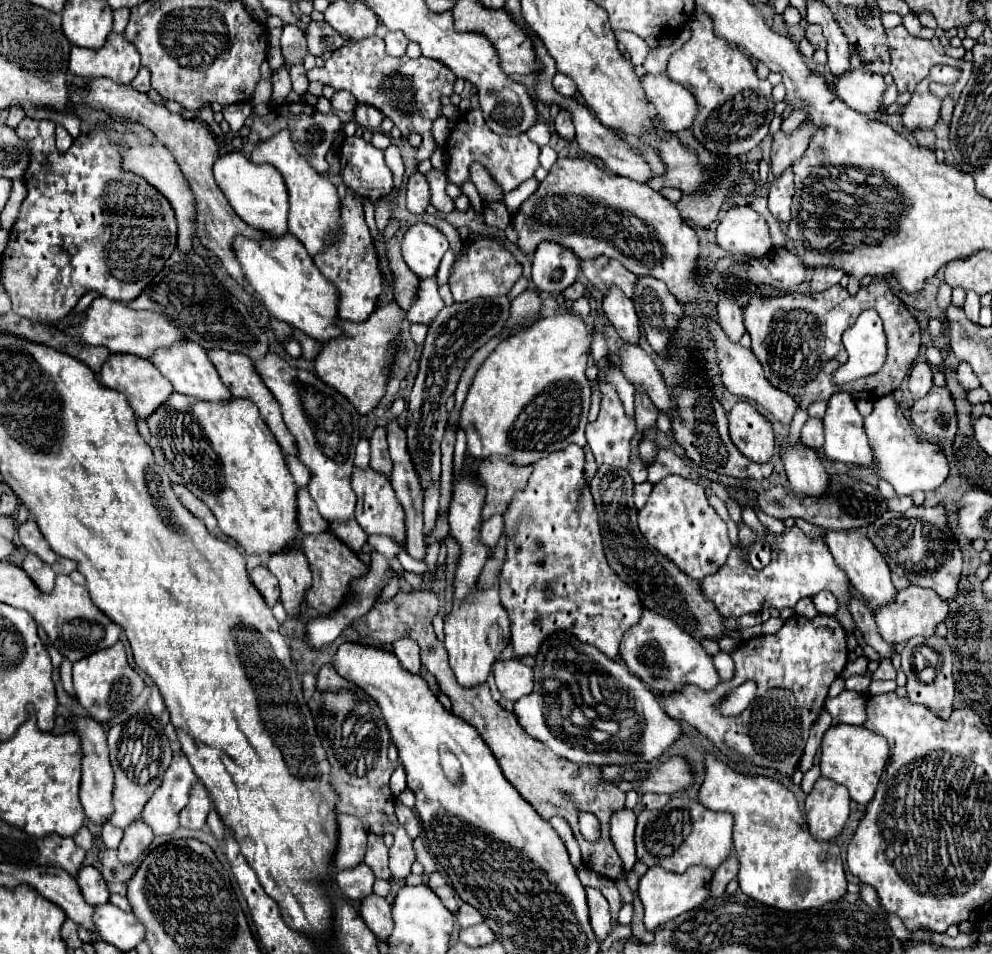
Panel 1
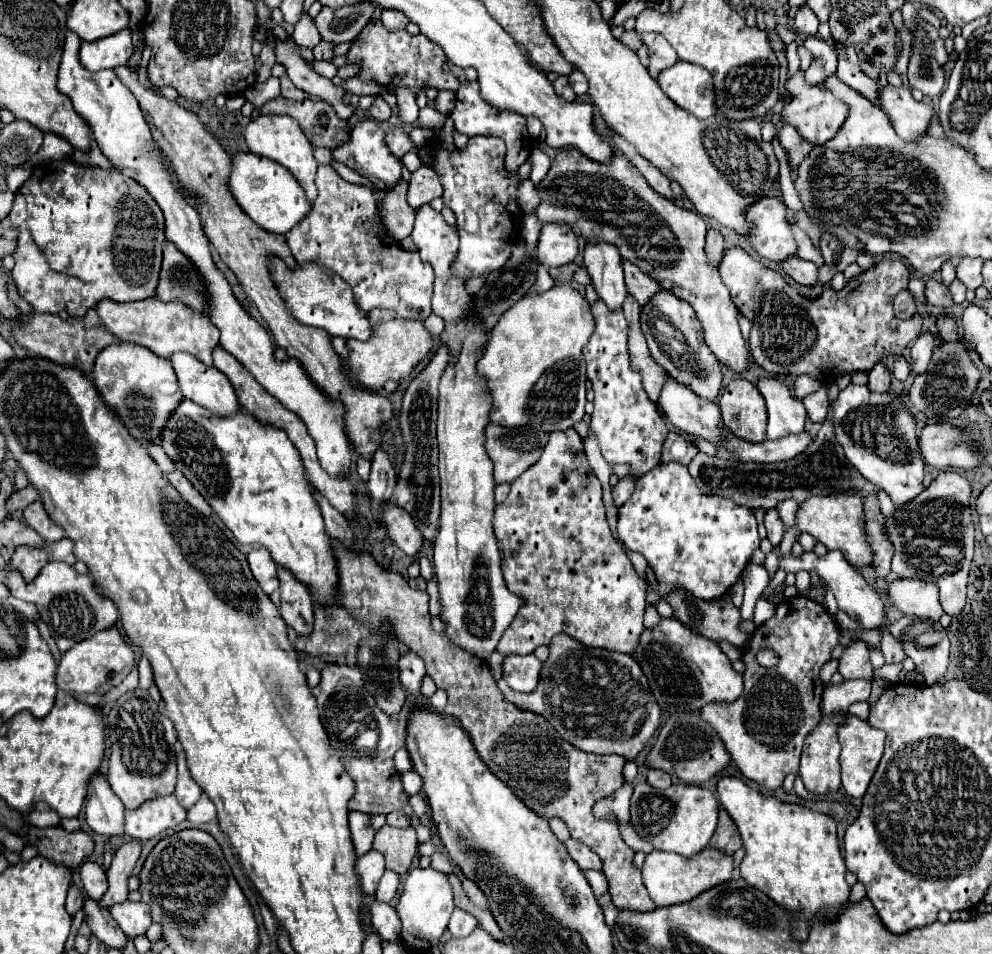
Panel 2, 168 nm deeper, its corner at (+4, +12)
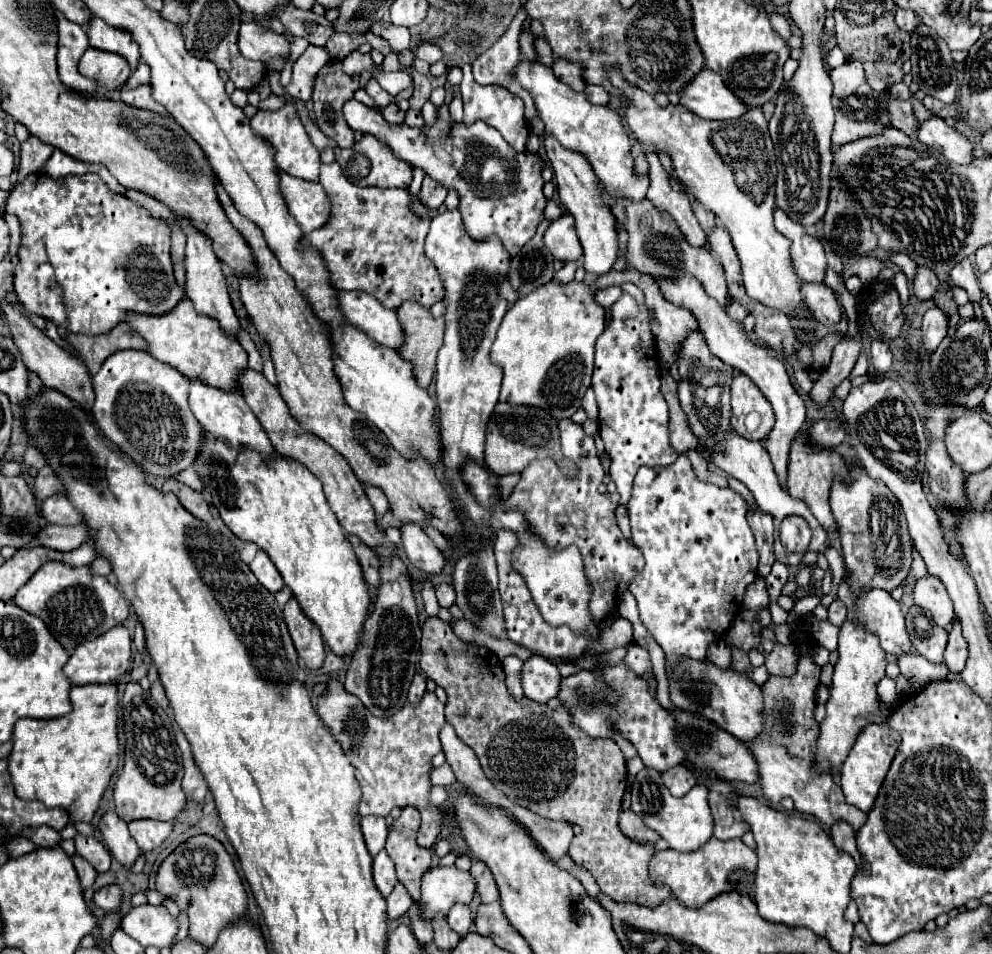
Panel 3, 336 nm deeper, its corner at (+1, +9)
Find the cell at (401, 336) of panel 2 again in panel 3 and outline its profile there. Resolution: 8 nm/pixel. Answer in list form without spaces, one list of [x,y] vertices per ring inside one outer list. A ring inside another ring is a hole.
[[[405,301],[405,315],[399,317],[405,333],[405,345],[395,349],[405,361],[413,365],[413,375],[419,387],[427,389],[435,373],[437,351],[443,343],[443,317],[435,319],[419,303]]]

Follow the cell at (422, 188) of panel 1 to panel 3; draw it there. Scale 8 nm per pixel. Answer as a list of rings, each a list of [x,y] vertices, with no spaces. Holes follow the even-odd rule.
[[[425,175],[421,191],[419,191],[419,199],[429,207],[429,209],[437,209],[439,205],[443,205],[447,197],[447,189],[441,187],[437,181],[433,181],[429,175]]]

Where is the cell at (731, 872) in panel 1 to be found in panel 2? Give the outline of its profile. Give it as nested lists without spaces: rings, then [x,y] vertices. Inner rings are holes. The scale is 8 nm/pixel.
[[[722,804],[718,808],[718,812],[720,812],[720,818],[718,818],[718,826],[716,826],[716,832],[714,832],[712,840],[710,840],[710,844],[714,848],[718,848],[718,850],[734,854],[734,850],[738,850],[742,846],[742,838],[740,838],[732,818],[728,816],[728,812],[724,810]]]

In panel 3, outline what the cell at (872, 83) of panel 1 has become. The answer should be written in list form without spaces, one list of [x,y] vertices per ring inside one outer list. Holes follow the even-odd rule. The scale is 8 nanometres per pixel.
[[[937,115],[921,121],[921,127],[917,129],[917,139],[953,163],[969,163],[973,157],[973,145],[969,143],[969,139],[949,127],[945,119]]]

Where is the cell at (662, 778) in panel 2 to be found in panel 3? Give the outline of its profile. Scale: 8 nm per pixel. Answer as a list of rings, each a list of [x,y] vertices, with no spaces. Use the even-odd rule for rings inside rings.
[[[685,765],[671,767],[669,771],[663,771],[661,777],[663,777],[665,787],[667,787],[675,797],[685,795],[685,793],[697,783],[697,781],[695,781],[695,775],[693,775],[691,771],[687,771]]]

